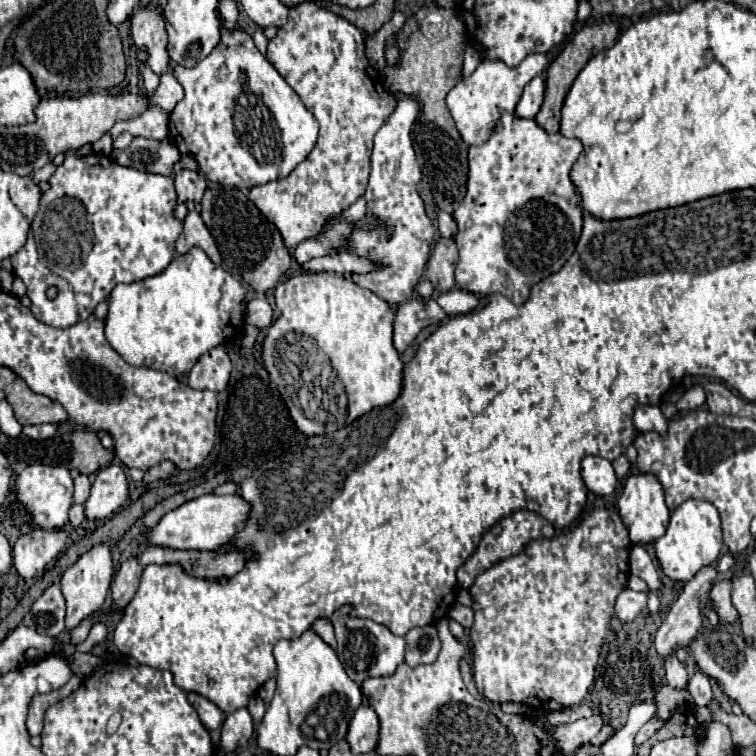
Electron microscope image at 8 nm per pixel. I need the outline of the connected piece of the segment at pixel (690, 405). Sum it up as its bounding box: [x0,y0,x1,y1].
[677,386,705,410]

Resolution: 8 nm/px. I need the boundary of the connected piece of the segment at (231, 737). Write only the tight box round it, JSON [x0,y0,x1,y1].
[221,708,253,752]

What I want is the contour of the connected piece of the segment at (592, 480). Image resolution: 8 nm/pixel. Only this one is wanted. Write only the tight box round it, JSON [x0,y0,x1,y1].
[581,456,617,496]

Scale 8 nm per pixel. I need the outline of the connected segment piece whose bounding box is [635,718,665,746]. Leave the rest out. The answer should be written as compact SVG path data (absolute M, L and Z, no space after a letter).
M659 718L649 720L649 722L639 730L639 734L635 736L635 746L641 746L645 740L649 740L659 728L663 728L663 724L665 724L665 720L659 720Z

